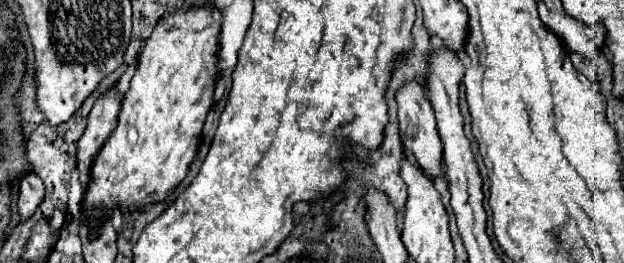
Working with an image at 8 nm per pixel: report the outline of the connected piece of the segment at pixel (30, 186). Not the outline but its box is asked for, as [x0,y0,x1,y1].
[18,174,44,222]

